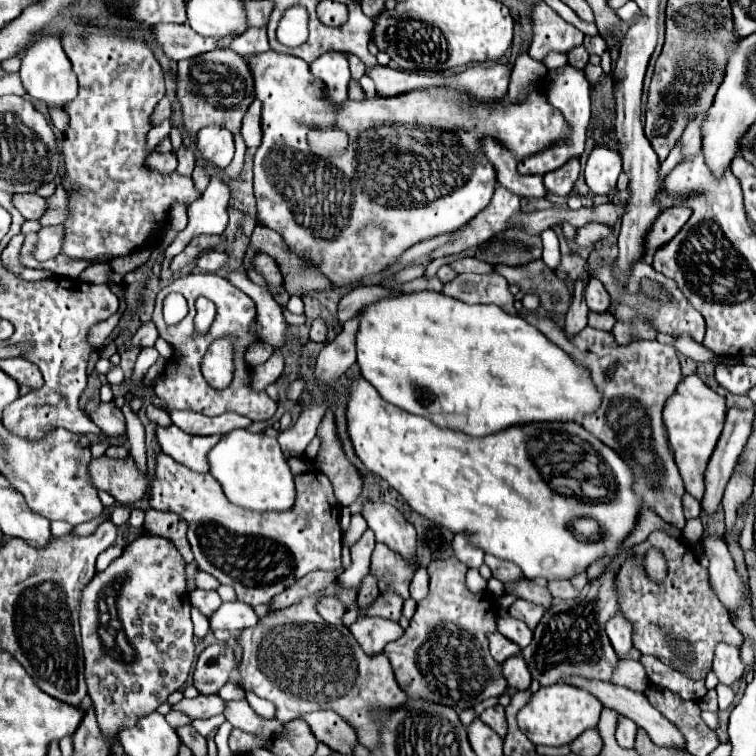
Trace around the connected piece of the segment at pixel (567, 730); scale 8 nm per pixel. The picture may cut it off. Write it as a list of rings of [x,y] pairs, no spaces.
[[[555,683],[533,693],[529,703],[521,709],[521,713],[517,713],[517,721],[519,729],[535,745],[567,745],[577,739],[585,729],[597,725],[601,709],[603,705],[591,693],[585,693],[573,685]]]

